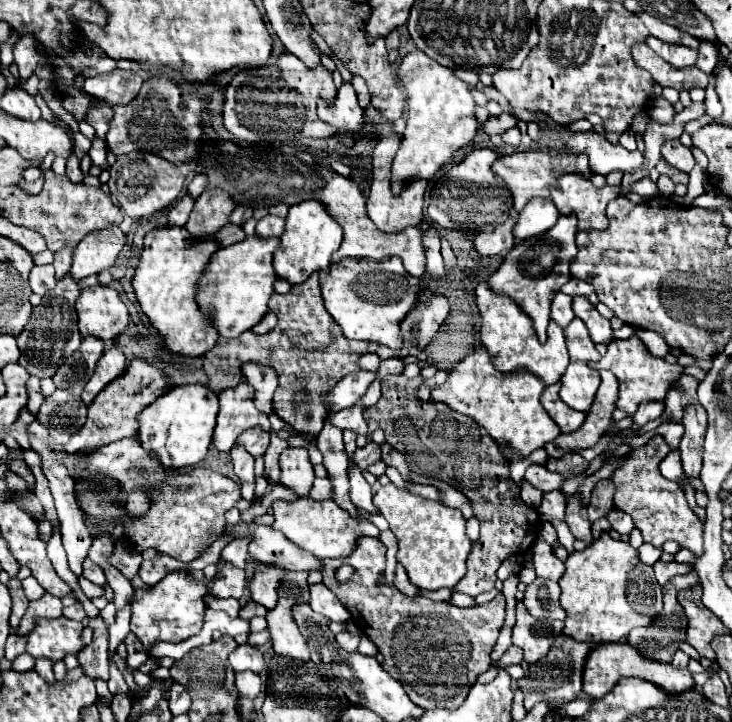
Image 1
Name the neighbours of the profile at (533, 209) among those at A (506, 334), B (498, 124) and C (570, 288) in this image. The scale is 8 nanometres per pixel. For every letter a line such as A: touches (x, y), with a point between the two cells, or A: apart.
A: apart
B: apart
C: apart

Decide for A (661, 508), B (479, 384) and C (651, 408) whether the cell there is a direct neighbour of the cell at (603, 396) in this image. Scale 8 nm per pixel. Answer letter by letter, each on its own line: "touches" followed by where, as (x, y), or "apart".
A: apart
B: touches (551, 440)
C: apart

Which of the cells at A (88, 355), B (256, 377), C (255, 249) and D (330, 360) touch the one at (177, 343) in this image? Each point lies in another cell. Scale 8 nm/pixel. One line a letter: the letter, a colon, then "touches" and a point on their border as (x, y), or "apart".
A: apart
B: apart
C: touches (196, 293)
D: touches (211, 348)

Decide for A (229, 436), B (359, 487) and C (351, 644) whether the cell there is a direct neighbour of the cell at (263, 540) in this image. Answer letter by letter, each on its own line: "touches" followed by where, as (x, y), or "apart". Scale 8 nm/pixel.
A: apart
B: apart
C: apart

